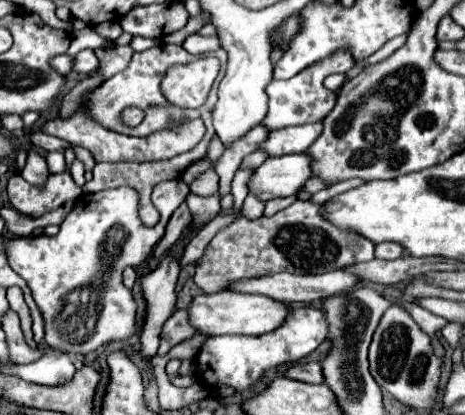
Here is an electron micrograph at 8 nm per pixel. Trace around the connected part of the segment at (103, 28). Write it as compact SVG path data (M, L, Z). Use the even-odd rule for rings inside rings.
M103 22L95 25L94 30L102 37L110 40L116 40L123 32L118 22Z

